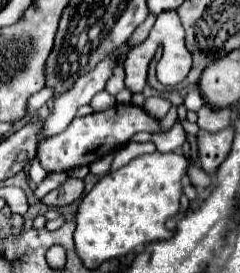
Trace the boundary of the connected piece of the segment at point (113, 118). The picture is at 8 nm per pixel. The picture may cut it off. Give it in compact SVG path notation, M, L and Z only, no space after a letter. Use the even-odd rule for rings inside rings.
M115 104L103 112L91 112L87 116L75 118L65 132L49 136L37 150L37 158L47 172L69 172L77 166L91 166L95 160L125 146L137 132L161 134L161 122L151 118L143 108L135 104Z

